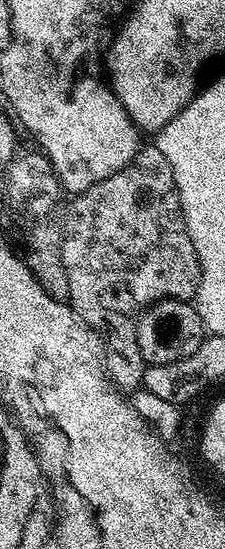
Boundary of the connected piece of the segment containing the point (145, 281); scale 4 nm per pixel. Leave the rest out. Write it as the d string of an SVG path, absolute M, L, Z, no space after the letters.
M145 145L127 166L119 169L119 173L92 183L86 191L78 191L72 198L63 215L61 232L69 303L86 325L100 333L105 343L103 366L109 378L122 392L132 393L142 386L147 366L139 353L137 316L166 297L192 300L201 280L199 257L181 215L181 198L177 195L173 166L155 145Z

